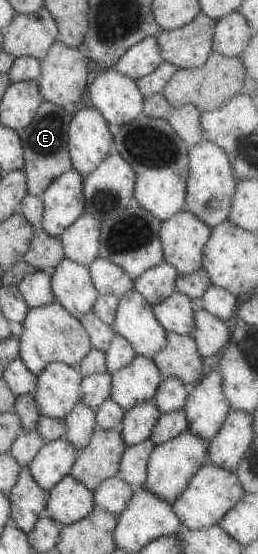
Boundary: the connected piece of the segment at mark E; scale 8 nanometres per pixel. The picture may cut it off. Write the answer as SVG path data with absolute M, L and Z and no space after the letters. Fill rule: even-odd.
M42 100L29 125L17 132L24 159L21 170L26 179L27 194L40 196L56 177L72 168L66 142L68 123L72 114L71 107L66 108Z

